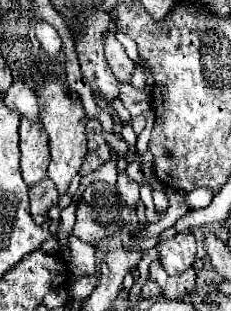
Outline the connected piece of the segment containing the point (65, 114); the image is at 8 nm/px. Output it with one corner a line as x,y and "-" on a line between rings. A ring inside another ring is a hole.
46,77
48,81
38,87
38,105
40,105
40,125
48,135
48,147
52,161
48,165
48,179
54,181
58,195
66,195
72,175
76,177
82,161
86,157
86,111
80,103
74,103
68,95
66,85
58,77

